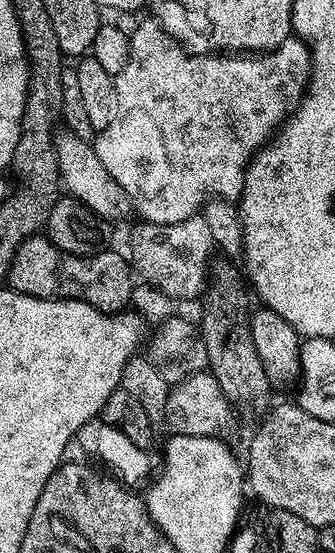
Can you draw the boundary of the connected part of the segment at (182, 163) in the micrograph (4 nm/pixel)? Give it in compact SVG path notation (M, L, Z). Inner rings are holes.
M146 19L135 30L130 30L129 59L120 73L114 74L115 90L117 91L117 115L113 115L113 123L105 127L94 138L93 144L96 155L105 163L105 171L121 183L121 187L131 196L133 209L136 214L143 216L142 220L148 225L168 225L181 223L185 219L196 216L203 206L212 199L219 198L232 203L238 202L243 196L243 184L247 174L247 166L255 158L256 153L275 136L280 125L295 112L296 107L303 101L307 85L311 82L311 51L304 41L292 35L275 49L268 53L254 55L204 55L188 53L178 41L174 41L162 25L154 19Z

